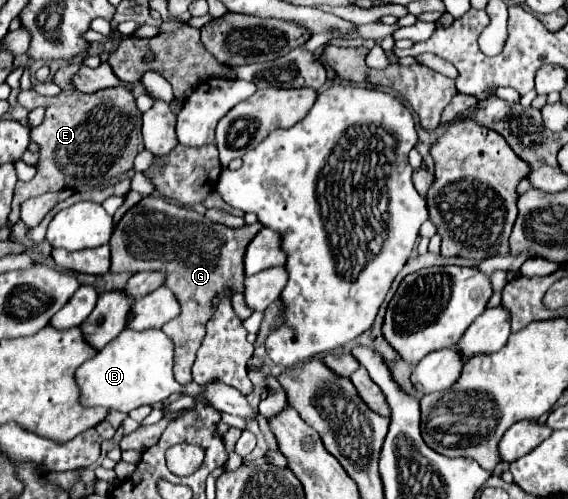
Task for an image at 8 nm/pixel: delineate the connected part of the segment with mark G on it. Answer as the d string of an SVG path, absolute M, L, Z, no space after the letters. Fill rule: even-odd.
M145 196L139 204L135 204L117 224L111 236L111 272L145 272L145 270L161 270L167 274L165 286L171 288L181 304L181 314L167 322L163 326L163 332L173 340L175 344L175 366L173 374L179 384L189 384L191 382L191 360L195 360L195 352L199 350L199 344L203 340L203 328L207 320L211 318L211 312L215 312L215 304L219 304L219 296L223 292L243 292L243 280L245 280L245 270L243 270L243 258L247 244L255 238L255 234L263 228L261 222L255 224L245 224L241 228L227 228L223 224L217 224L213 220L207 220L203 214L179 206L163 196Z

